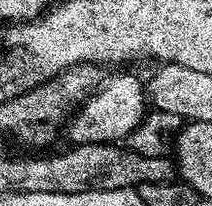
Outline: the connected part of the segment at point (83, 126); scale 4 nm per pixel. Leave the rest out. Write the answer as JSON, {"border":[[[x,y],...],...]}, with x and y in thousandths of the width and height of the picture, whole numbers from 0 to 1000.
{"border":[[[528,364],[335,544],[311,597],[344,699],[547,694],[599,670],[608,646],[679,583],[689,553],[689,422],[642,364]]]}

